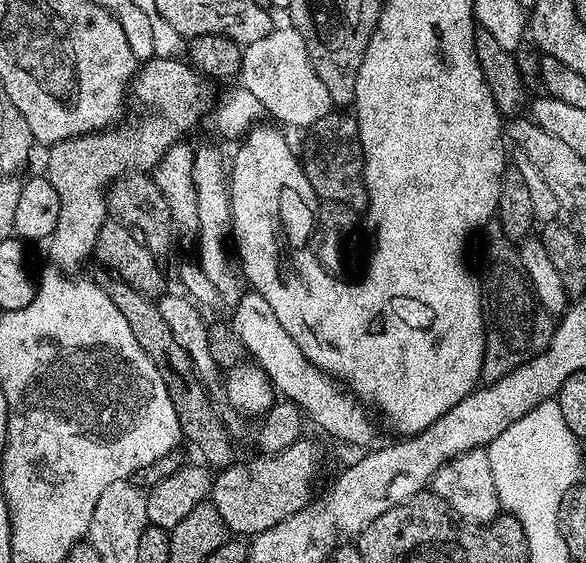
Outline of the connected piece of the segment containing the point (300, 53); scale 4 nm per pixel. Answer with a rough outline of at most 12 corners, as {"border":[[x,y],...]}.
{"border":[[276,26],[243,47],[240,84],[279,125],[332,111],[304,38]]}

